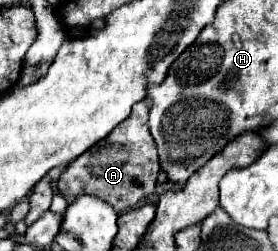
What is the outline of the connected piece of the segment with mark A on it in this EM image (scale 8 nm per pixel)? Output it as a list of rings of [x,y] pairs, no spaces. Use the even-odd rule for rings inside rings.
[[[138,101],[126,121],[106,137],[106,141],[100,141],[94,145],[94,149],[88,149],[74,161],[74,165],[68,165],[66,171],[58,179],[58,193],[64,197],[80,197],[84,193],[96,195],[102,201],[110,203],[116,213],[124,213],[132,209],[142,197],[154,193],[156,187],[156,175],[160,171],[160,161],[156,153],[156,143],[148,131],[148,109],[150,101]]]

